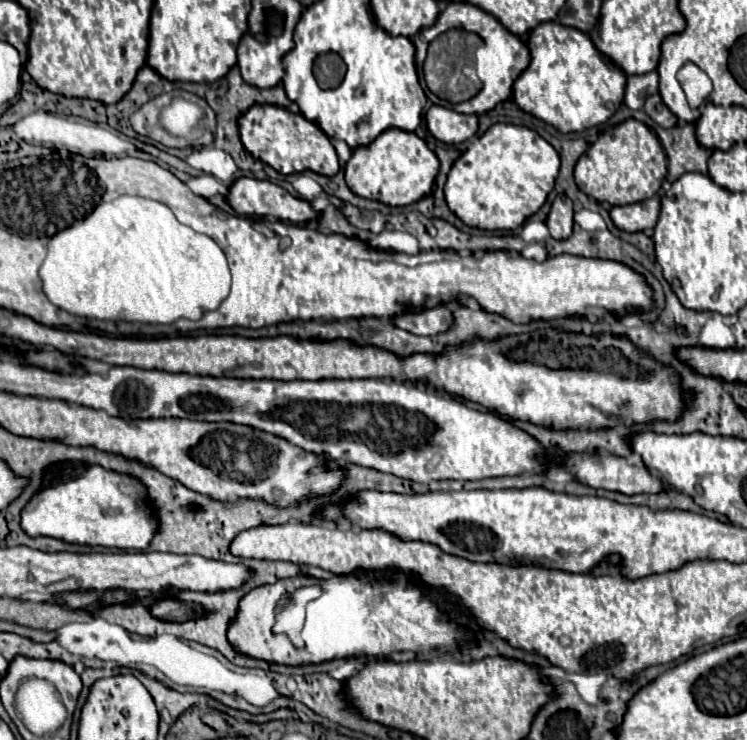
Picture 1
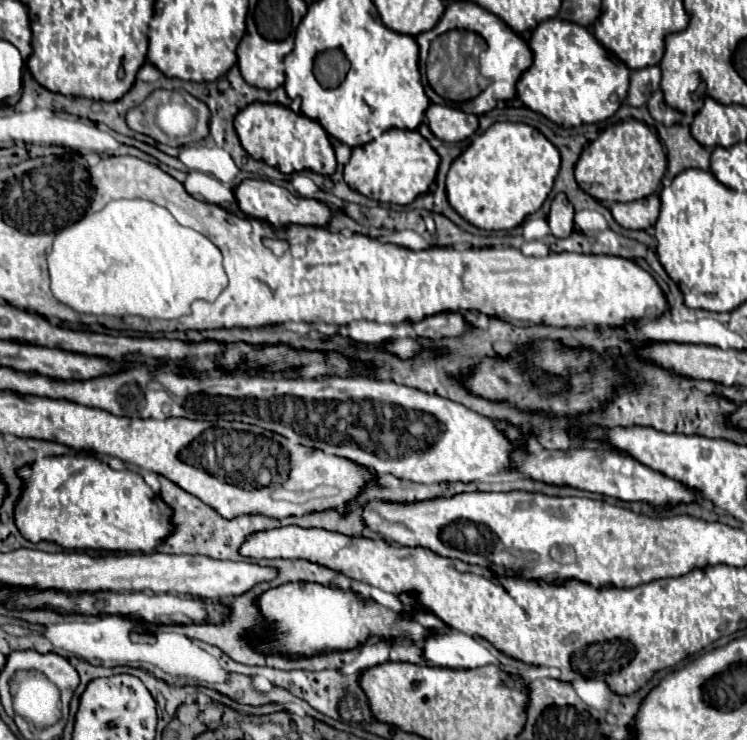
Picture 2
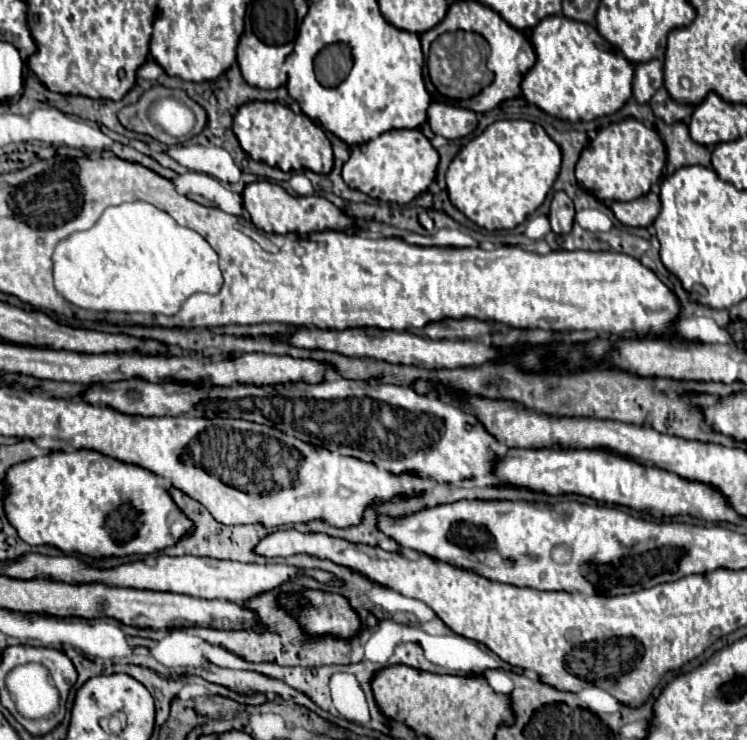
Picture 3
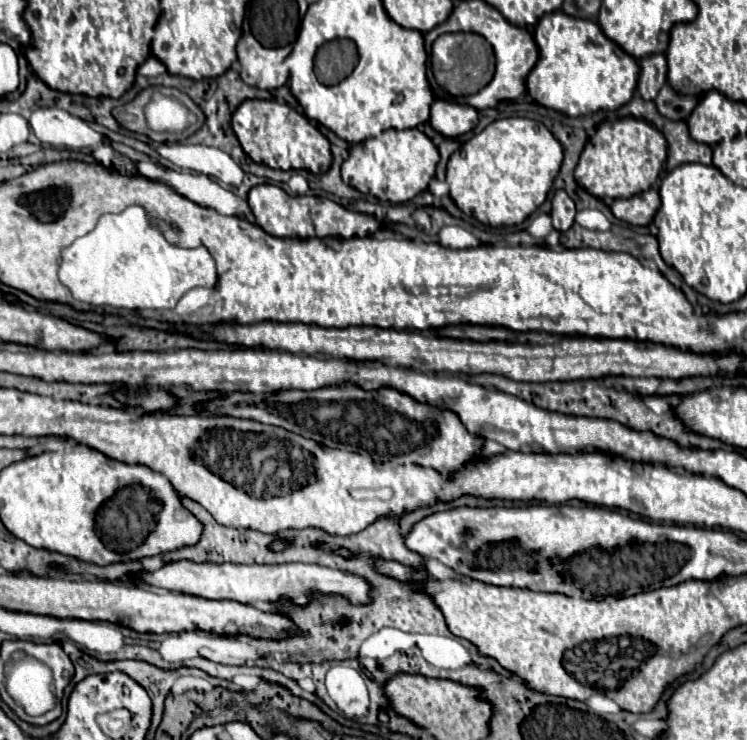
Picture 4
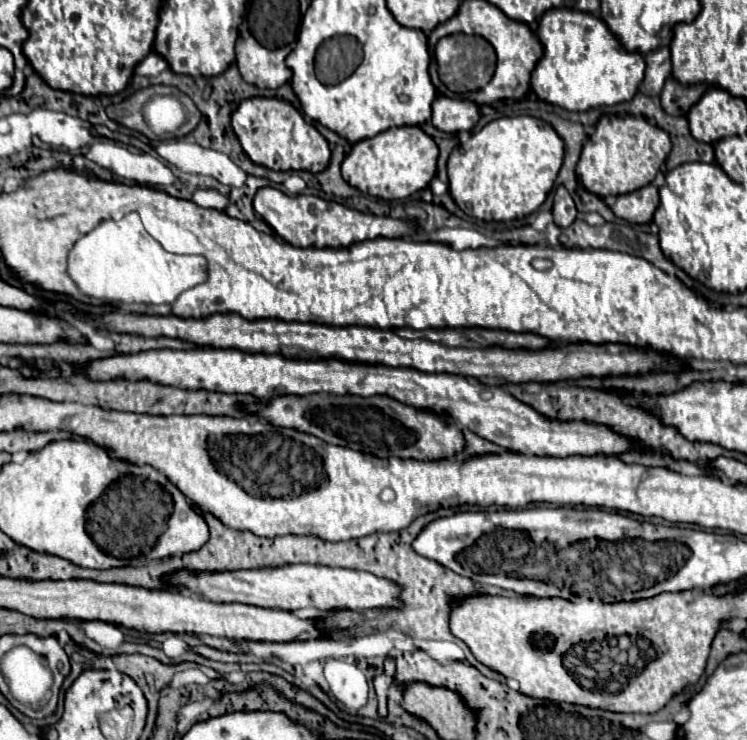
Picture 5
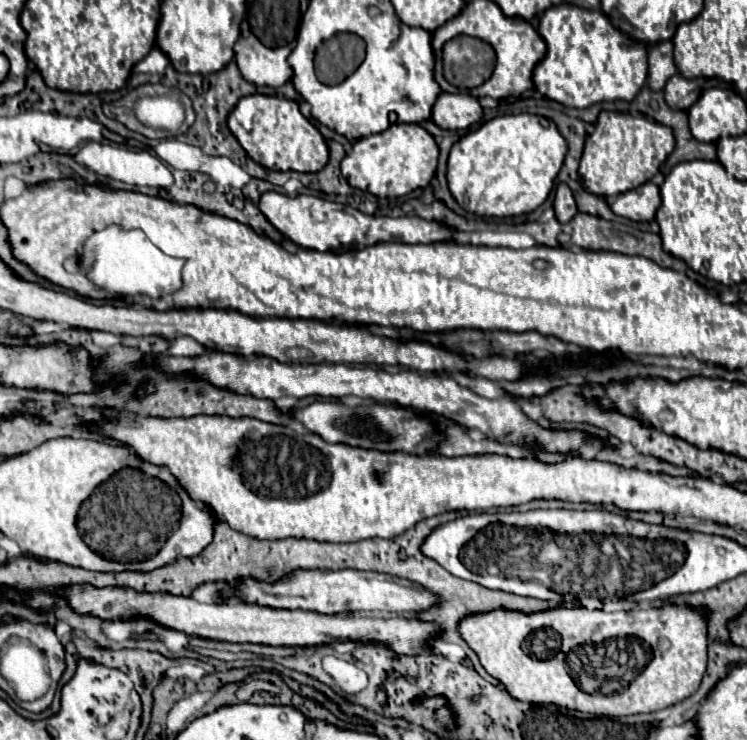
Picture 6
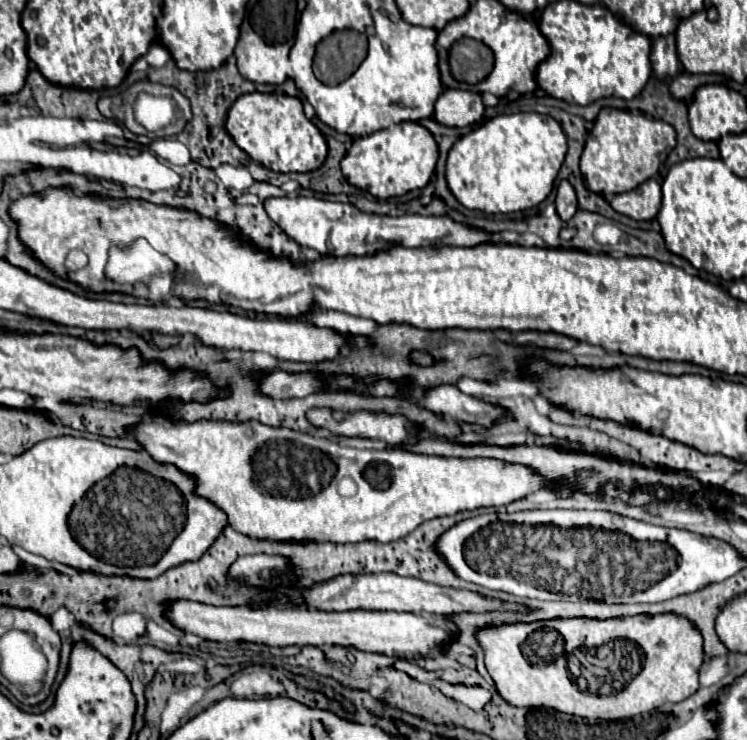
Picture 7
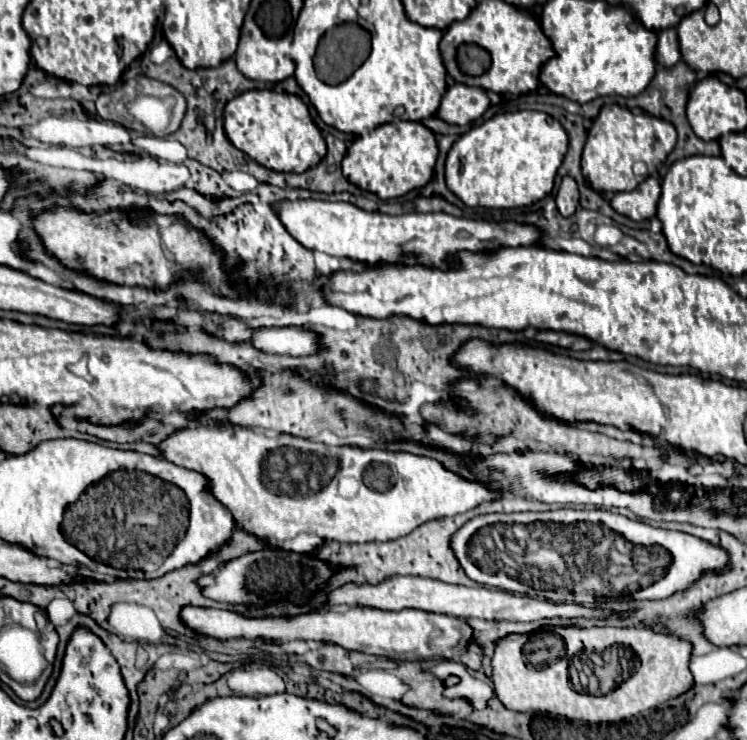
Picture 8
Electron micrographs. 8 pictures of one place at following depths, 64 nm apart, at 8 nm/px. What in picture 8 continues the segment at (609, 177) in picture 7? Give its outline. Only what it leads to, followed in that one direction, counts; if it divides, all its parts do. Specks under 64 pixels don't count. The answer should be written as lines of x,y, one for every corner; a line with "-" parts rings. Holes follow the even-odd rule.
606,104
602,106
600,114
592,122
592,128
588,130
588,140
582,152
582,174
588,180
588,184
602,194
634,190
646,178
634,176
632,172
634,162
636,160
646,162
648,174
652,174
656,166
666,160
674,146
676,128
670,122
650,116
646,112
634,114
632,110
622,108
618,104

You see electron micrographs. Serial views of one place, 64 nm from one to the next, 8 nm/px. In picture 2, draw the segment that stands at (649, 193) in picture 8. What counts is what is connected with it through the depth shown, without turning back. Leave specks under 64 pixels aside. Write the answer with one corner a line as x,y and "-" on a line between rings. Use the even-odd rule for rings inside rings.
650,194
642,200
634,200
634,202
624,202
624,204
614,204
610,208
614,220
630,230
646,230
650,228
658,214
660,214
660,198
656,194

